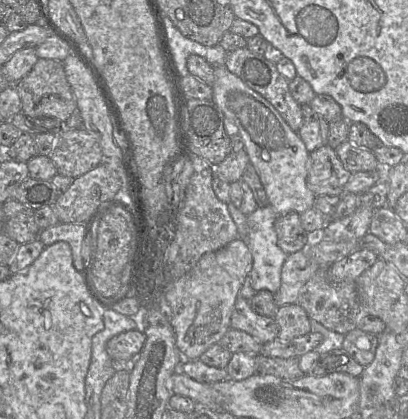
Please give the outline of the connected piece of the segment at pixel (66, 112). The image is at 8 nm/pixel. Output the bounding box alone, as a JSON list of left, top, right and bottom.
[16,58,77,122]

